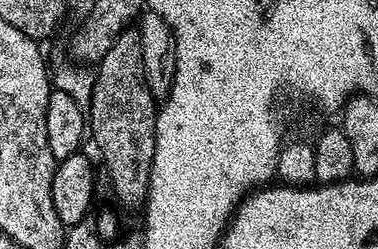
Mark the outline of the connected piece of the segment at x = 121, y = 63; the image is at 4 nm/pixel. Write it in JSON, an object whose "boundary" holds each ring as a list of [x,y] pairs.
{"boundary":[[[137,27],[125,28],[112,42],[108,54],[97,61],[94,73],[92,102],[86,110],[88,132],[94,140],[101,158],[104,160],[106,172],[110,176],[110,184],[117,203],[121,207],[141,209],[149,199],[152,158],[155,157],[155,122],[158,104],[154,95],[148,90],[147,79],[144,78],[144,54],[140,47],[140,34]]]}

